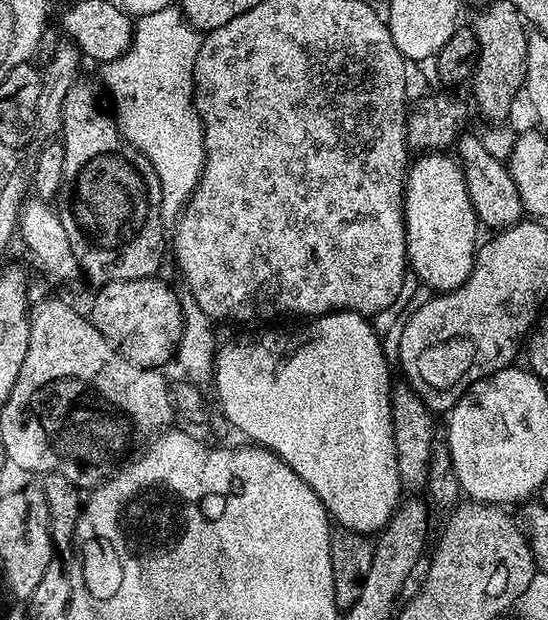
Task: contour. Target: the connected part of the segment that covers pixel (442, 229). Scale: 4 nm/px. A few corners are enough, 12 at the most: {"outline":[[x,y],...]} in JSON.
{"outline":[[455,157],[404,183],[408,266],[432,292],[470,276],[476,213]]}

